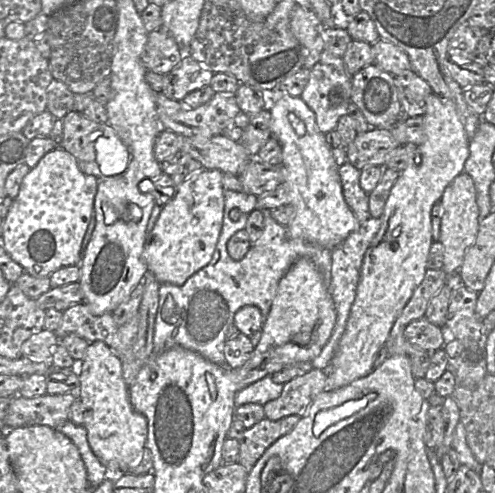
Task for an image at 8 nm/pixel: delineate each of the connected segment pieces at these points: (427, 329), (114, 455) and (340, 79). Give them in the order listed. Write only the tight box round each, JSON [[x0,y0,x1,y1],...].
[[404,317,448,352],[77,341,147,476],[300,49,352,133]]

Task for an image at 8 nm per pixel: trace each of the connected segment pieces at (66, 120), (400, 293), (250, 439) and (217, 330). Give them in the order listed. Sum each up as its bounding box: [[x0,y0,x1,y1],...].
[[60,110,105,180],[325,92,470,390],[238,415,300,474],[154,190,332,366]]

